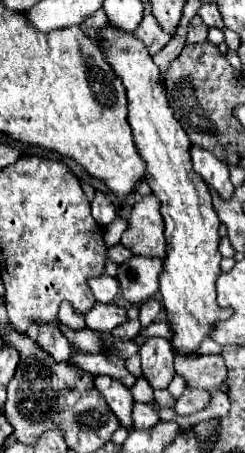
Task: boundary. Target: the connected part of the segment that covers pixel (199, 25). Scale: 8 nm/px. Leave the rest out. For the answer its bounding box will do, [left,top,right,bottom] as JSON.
[186,17,208,45]

